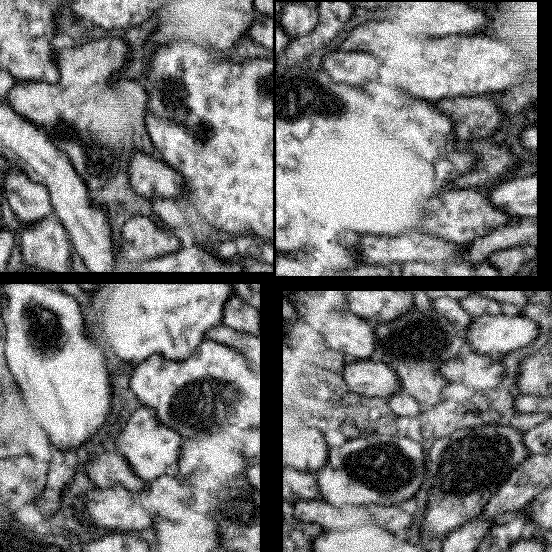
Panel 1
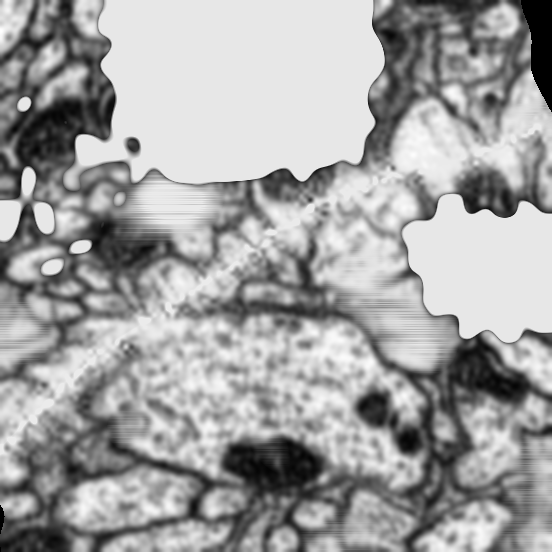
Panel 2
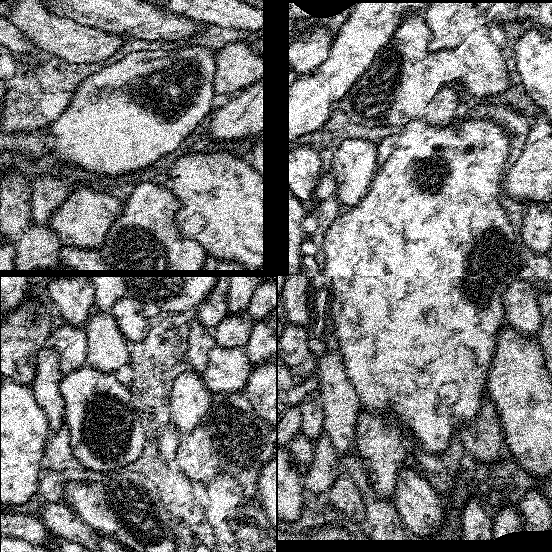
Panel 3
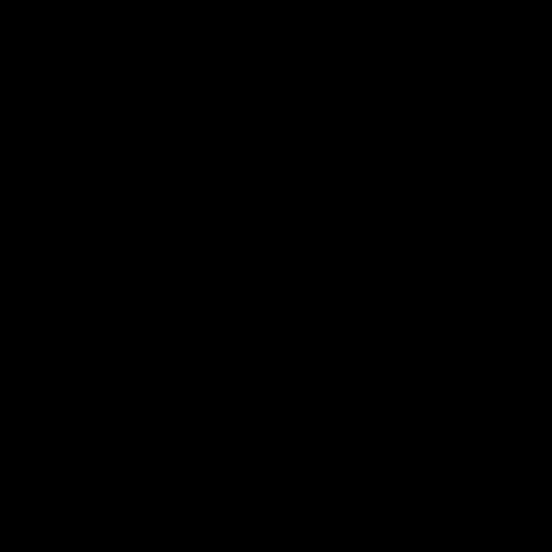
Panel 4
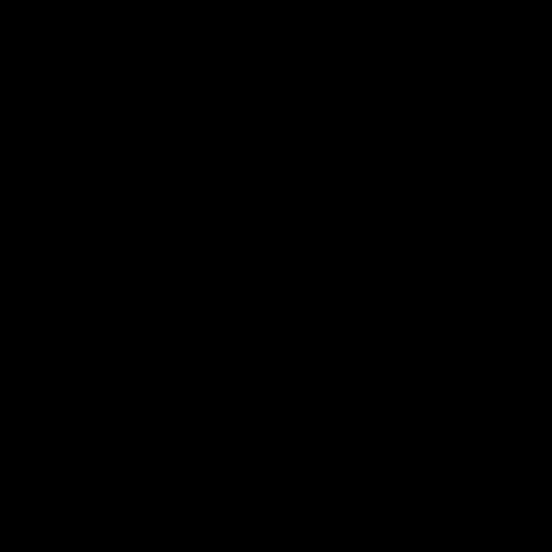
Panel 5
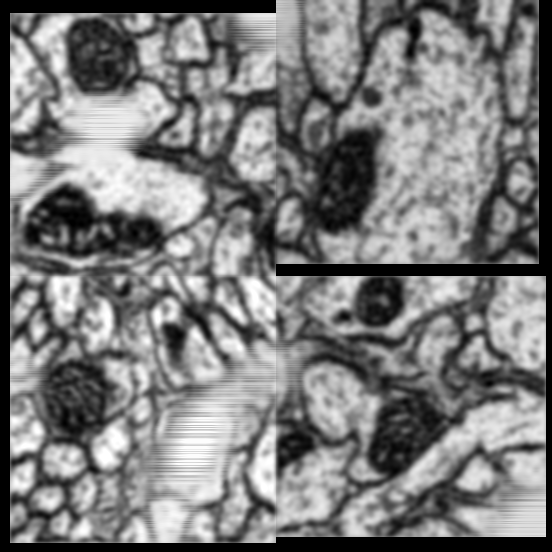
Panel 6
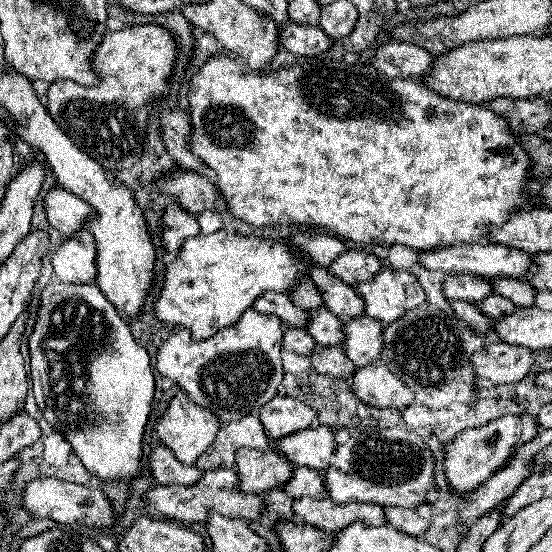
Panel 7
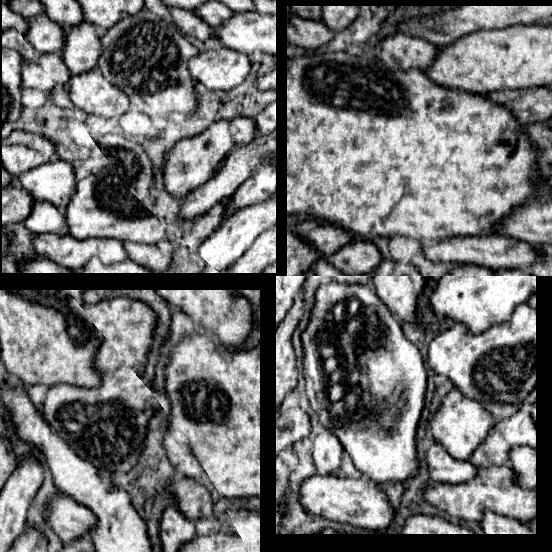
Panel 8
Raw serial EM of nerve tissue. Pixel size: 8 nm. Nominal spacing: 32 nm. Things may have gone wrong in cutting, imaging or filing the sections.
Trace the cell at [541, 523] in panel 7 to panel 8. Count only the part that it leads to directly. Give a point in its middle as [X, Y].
[225, 247]

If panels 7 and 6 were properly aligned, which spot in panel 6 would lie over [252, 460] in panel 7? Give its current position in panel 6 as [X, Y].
[178, 44]

